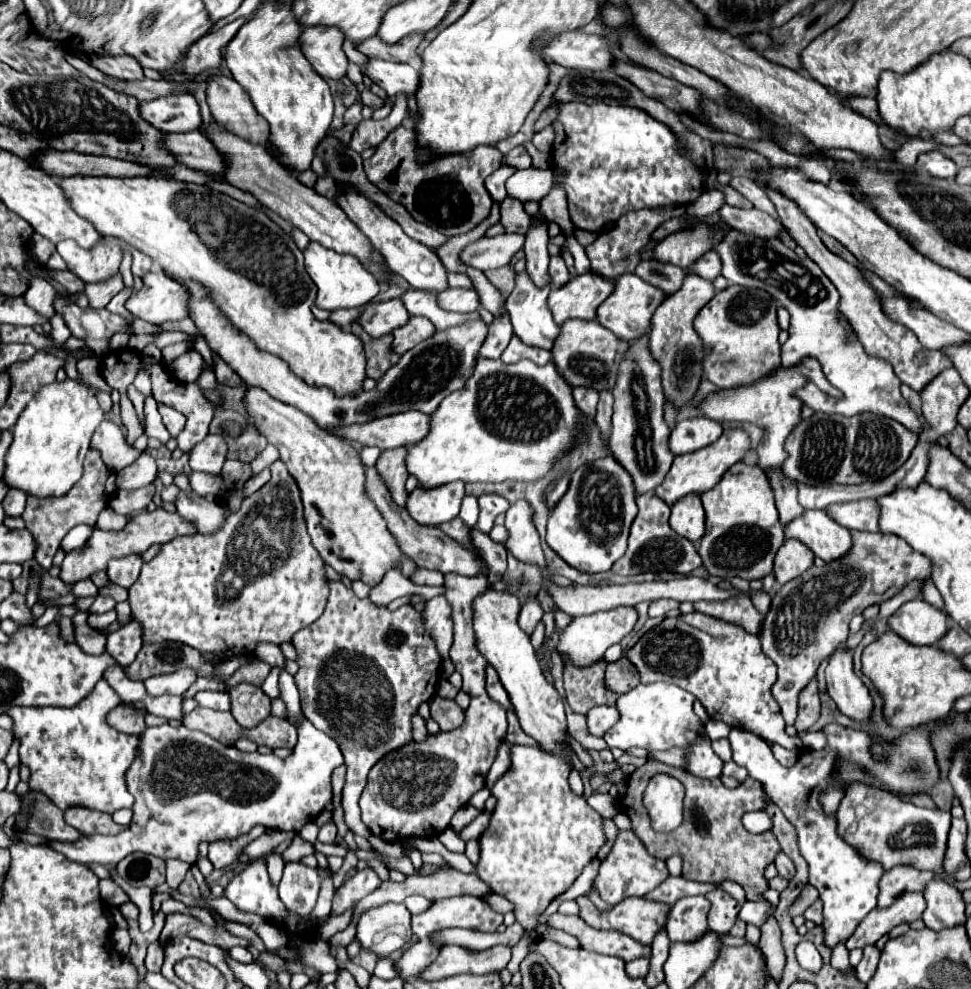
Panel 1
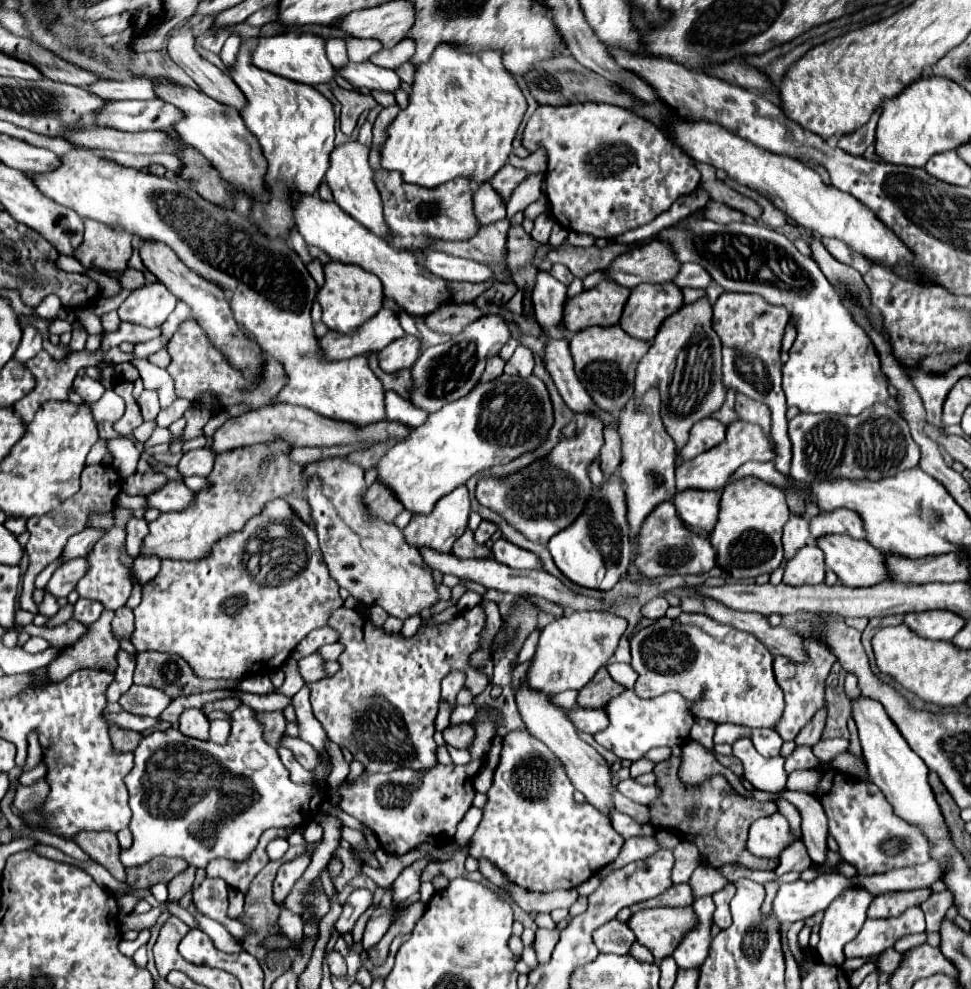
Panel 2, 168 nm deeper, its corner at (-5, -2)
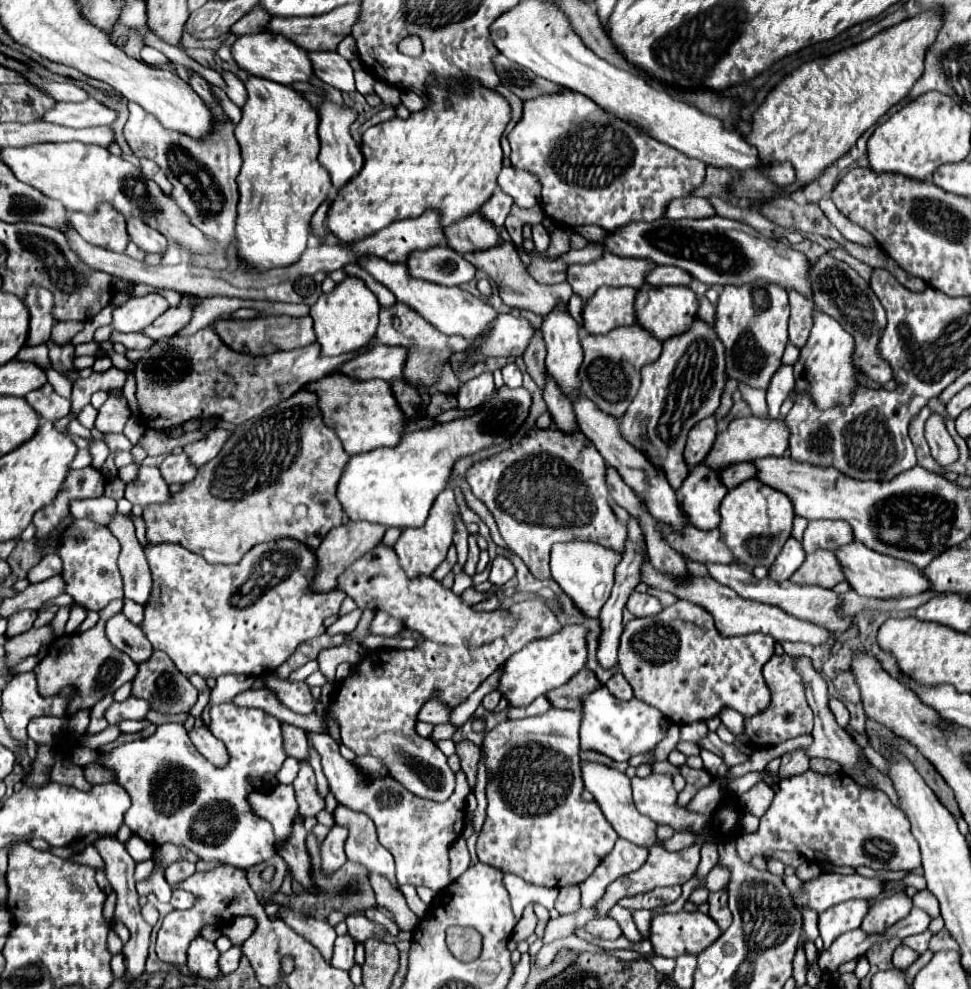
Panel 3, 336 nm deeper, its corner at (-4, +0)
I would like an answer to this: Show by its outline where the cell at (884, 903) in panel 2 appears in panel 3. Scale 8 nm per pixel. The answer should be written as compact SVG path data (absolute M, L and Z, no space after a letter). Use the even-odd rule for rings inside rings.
M898 891L886 899L876 901L870 907L870 913L862 921L862 929L866 933L880 933L892 923L904 919L912 909L912 897L906 895L906 891Z

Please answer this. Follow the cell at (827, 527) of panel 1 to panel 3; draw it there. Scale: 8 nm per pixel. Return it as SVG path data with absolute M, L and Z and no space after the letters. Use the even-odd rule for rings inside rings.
M852 541L850 545L842 545L842 549L836 549L834 555L842 567L842 573L846 575L846 581L862 597L876 597L876 599L910 597L932 587L916 565L894 557L886 557L882 553L874 553L872 549L866 549L862 541Z

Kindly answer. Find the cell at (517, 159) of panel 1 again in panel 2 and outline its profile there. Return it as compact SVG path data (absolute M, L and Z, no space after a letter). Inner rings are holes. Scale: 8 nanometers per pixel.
M509 163L503 167L503 171L499 171L499 175L495 175L495 179L491 179L491 187L493 191L497 191L503 199L503 203L509 201L509 197L513 195L515 187L527 177L527 173L523 169L511 167Z

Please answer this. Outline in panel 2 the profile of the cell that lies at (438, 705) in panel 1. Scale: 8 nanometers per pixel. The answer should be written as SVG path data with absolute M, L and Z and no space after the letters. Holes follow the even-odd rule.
M467 723L457 725L457 727L447 727L443 731L443 737L447 741L447 745L455 747L455 749L469 749L473 739L475 739L475 729Z

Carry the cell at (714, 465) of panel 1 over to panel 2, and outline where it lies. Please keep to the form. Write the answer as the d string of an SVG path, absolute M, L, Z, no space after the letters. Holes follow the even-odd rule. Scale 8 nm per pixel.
M735 421L727 427L727 437L717 447L709 449L707 453L695 457L693 461L683 463L675 477L677 477L677 491L683 491L687 487L699 487L699 489L723 489L737 467L741 467L747 461L773 461L775 459L775 447L773 441L763 433L761 425L747 423L747 421Z

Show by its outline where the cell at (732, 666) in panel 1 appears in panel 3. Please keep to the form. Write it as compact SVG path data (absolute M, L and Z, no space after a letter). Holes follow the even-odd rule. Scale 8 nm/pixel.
M680 599L672 607L666 607L658 617L632 619L620 637L618 659L620 669L634 689L634 697L660 709L672 723L686 725L694 721L706 721L718 717L724 707L730 707L744 717L754 717L770 705L770 689L766 689L762 667L774 655L774 637L764 633L750 633L742 637L722 637L714 625L714 619L706 609L692 601Z

